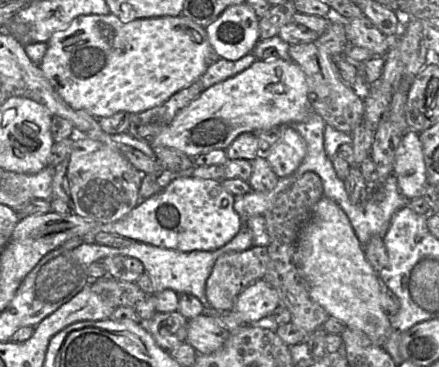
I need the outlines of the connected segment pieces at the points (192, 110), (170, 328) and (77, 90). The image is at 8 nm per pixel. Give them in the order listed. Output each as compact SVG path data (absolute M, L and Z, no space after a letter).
M280 57L257 59L246 70L204 90L151 141L195 158L212 150L226 149L237 136L245 132L306 122L314 112L306 76L298 64Z
M178 311L156 312L139 324L152 336L156 344L166 351L186 343L188 320Z
M111 13L82 15L66 29L53 33L47 45L39 64L44 76L73 109L86 110L96 118L110 117L117 112L135 114L156 107L199 80L210 64L211 45L206 29L183 14L141 18L128 23Z

